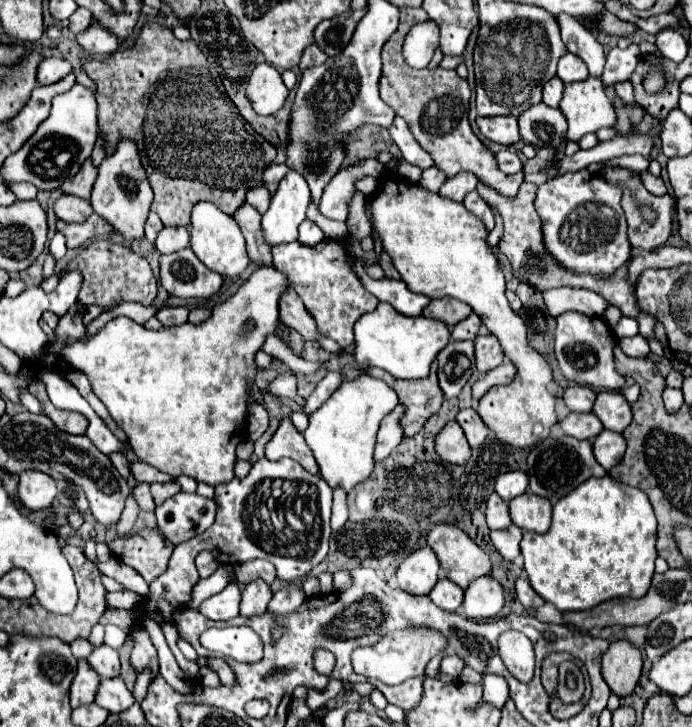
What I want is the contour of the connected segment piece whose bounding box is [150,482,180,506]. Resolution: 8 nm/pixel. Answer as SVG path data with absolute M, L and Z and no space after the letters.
M168 482L168 484L150 484L150 492L152 492L152 496L154 496L154 502L156 502L156 506L160 506L168 496L174 496L174 494L178 494L180 492L180 488L176 488L172 482Z

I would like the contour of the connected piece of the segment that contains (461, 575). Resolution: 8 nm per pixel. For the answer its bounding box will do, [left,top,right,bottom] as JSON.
[426,524,490,588]

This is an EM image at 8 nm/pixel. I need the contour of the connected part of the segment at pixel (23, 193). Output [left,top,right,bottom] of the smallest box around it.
[8,182,36,200]

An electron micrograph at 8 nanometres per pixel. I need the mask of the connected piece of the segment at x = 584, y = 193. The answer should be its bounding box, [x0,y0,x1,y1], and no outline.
[536,170,632,280]

